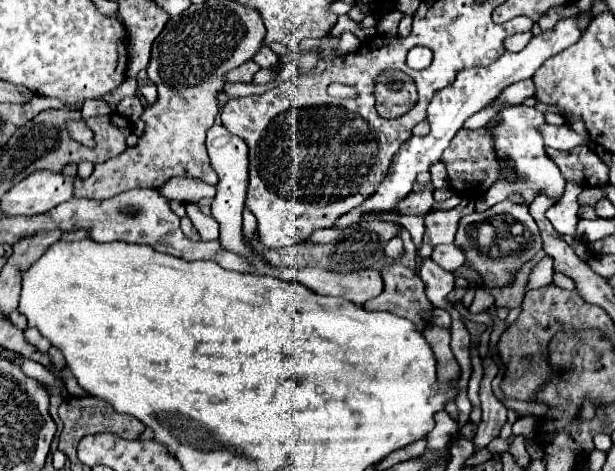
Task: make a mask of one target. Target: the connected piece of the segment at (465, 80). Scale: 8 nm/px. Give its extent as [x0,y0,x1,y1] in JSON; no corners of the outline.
[307,18,583,244]

